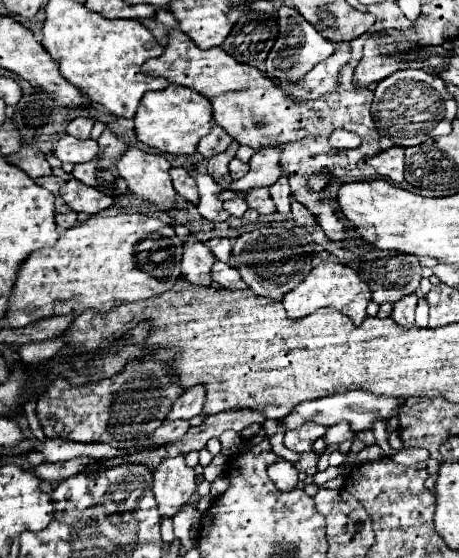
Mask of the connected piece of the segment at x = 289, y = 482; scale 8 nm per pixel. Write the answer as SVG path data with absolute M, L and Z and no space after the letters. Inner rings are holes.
M279 459L277 463L273 463L271 467L269 467L269 477L271 477L271 481L279 487L279 491L291 491L291 489L295 489L297 487L297 475L295 473L285 473L285 475L279 475L279 471L277 471L277 465L287 465L283 459ZM273 465L275 465L275 475L273 475Z

